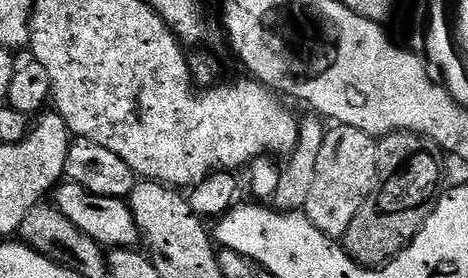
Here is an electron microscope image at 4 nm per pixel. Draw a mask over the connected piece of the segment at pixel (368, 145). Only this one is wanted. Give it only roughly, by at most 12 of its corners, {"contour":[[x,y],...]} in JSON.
{"contour":[[327,129],[305,216],[342,239],[379,184],[376,138]]}

